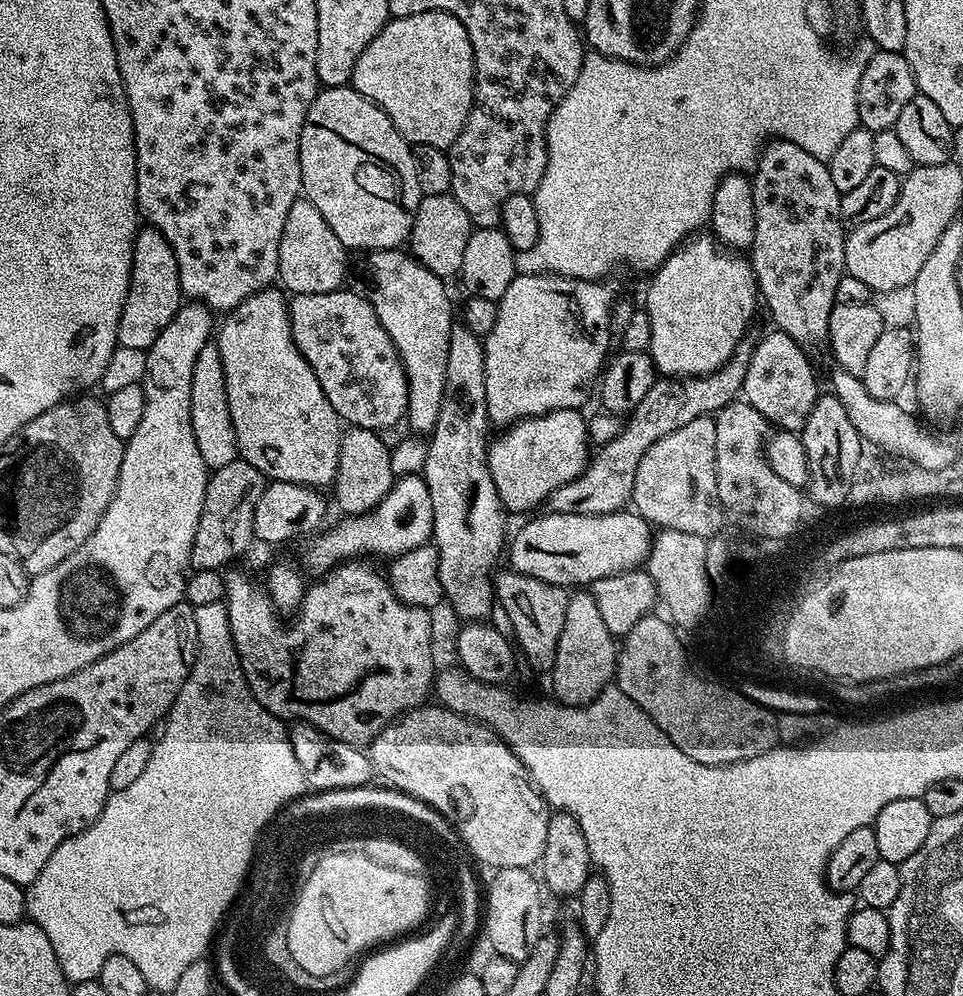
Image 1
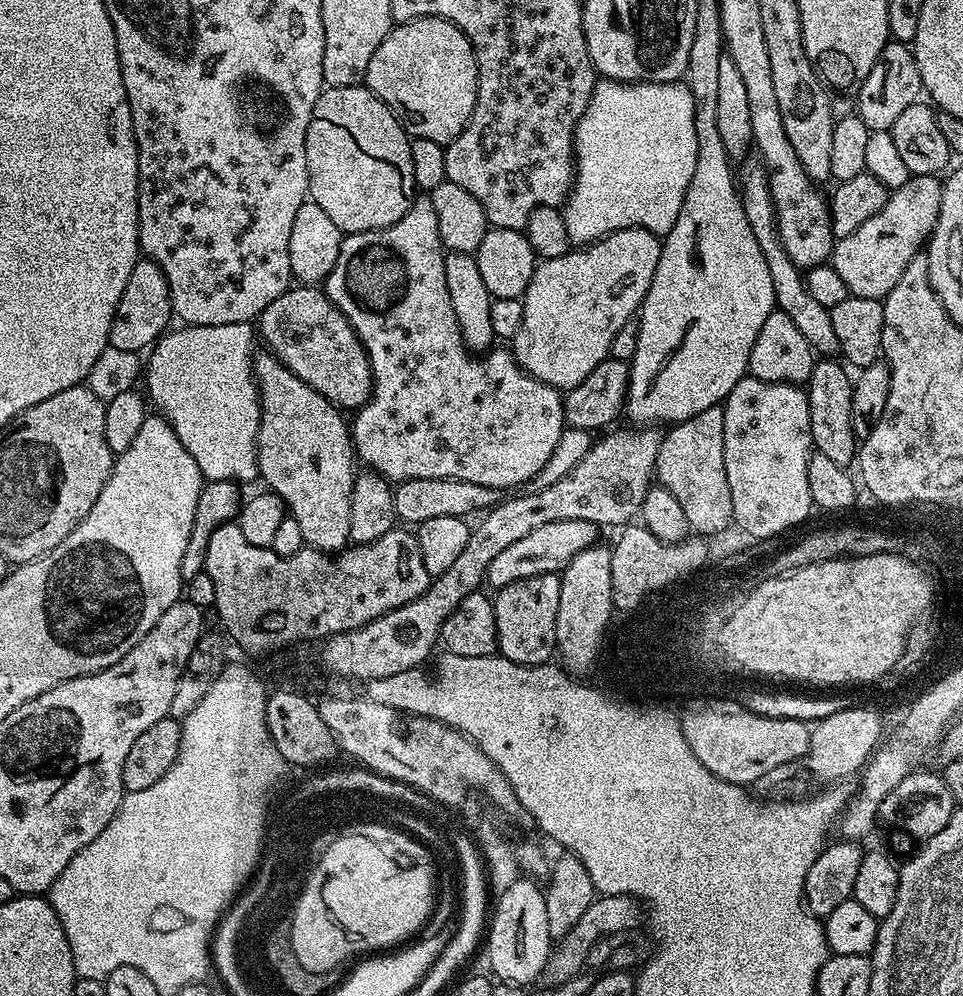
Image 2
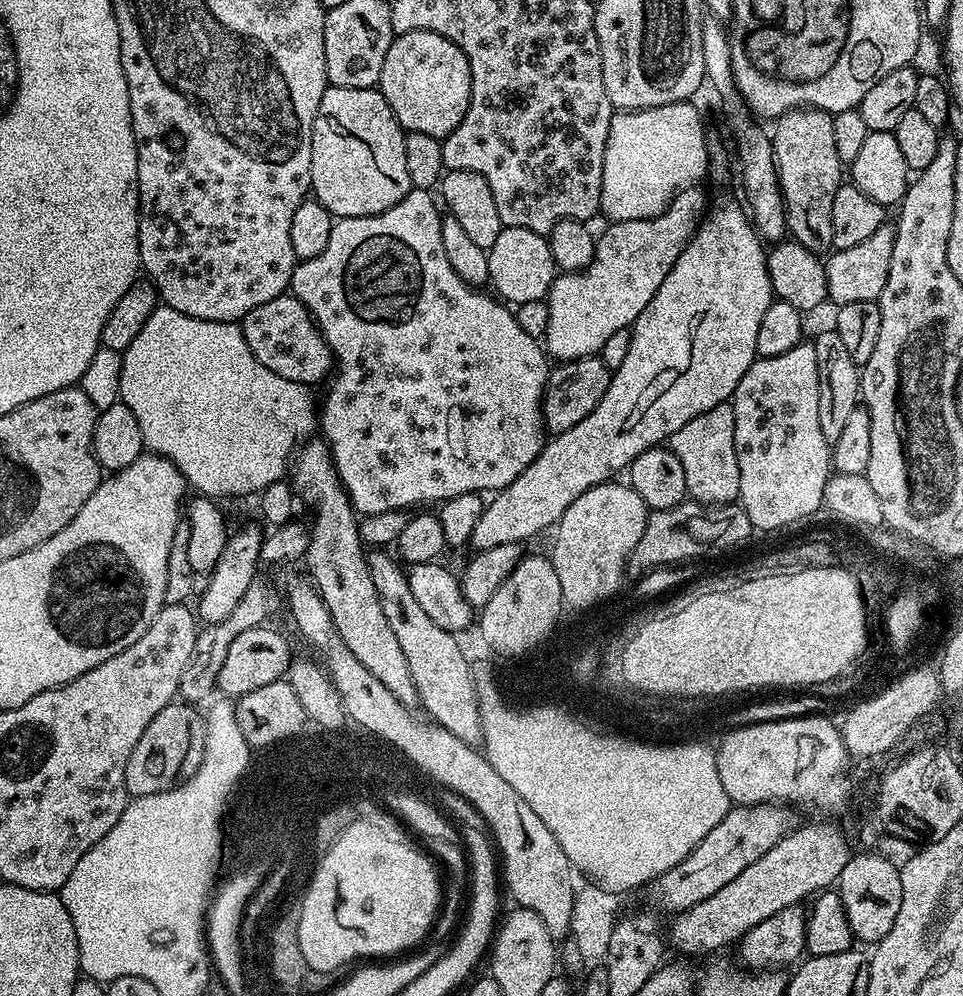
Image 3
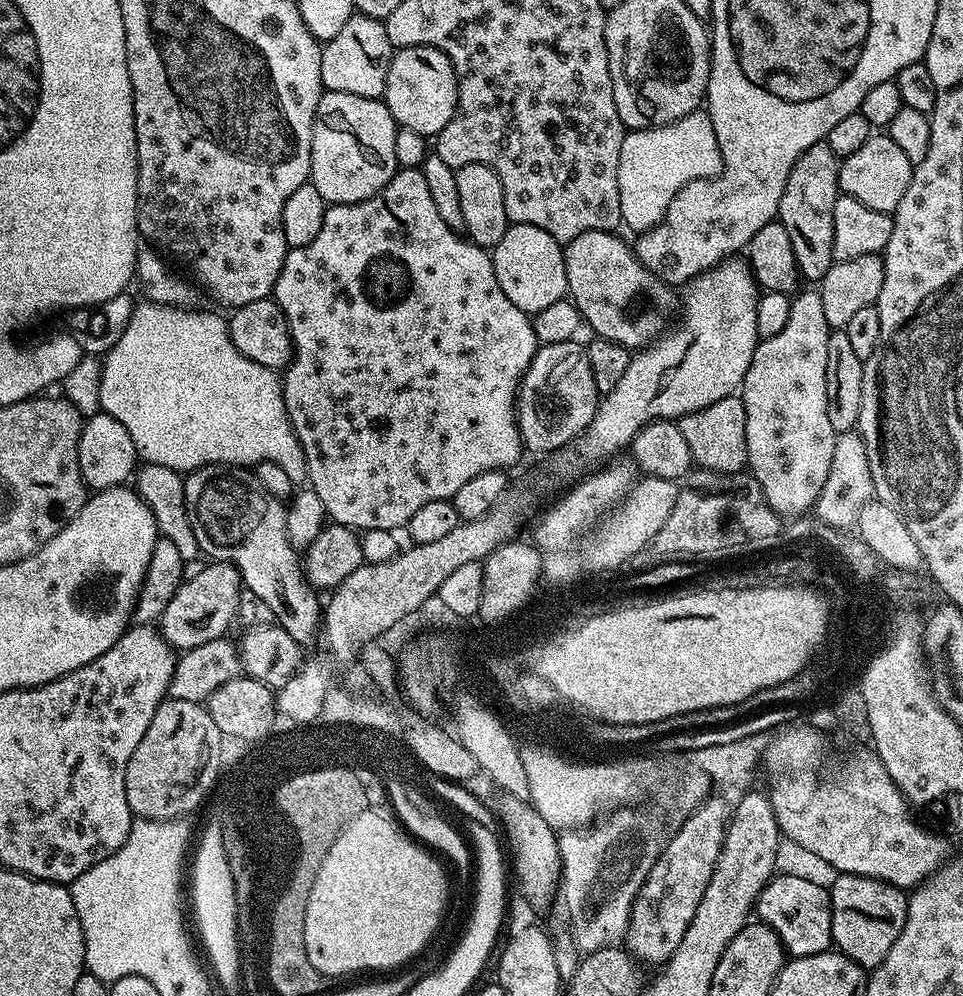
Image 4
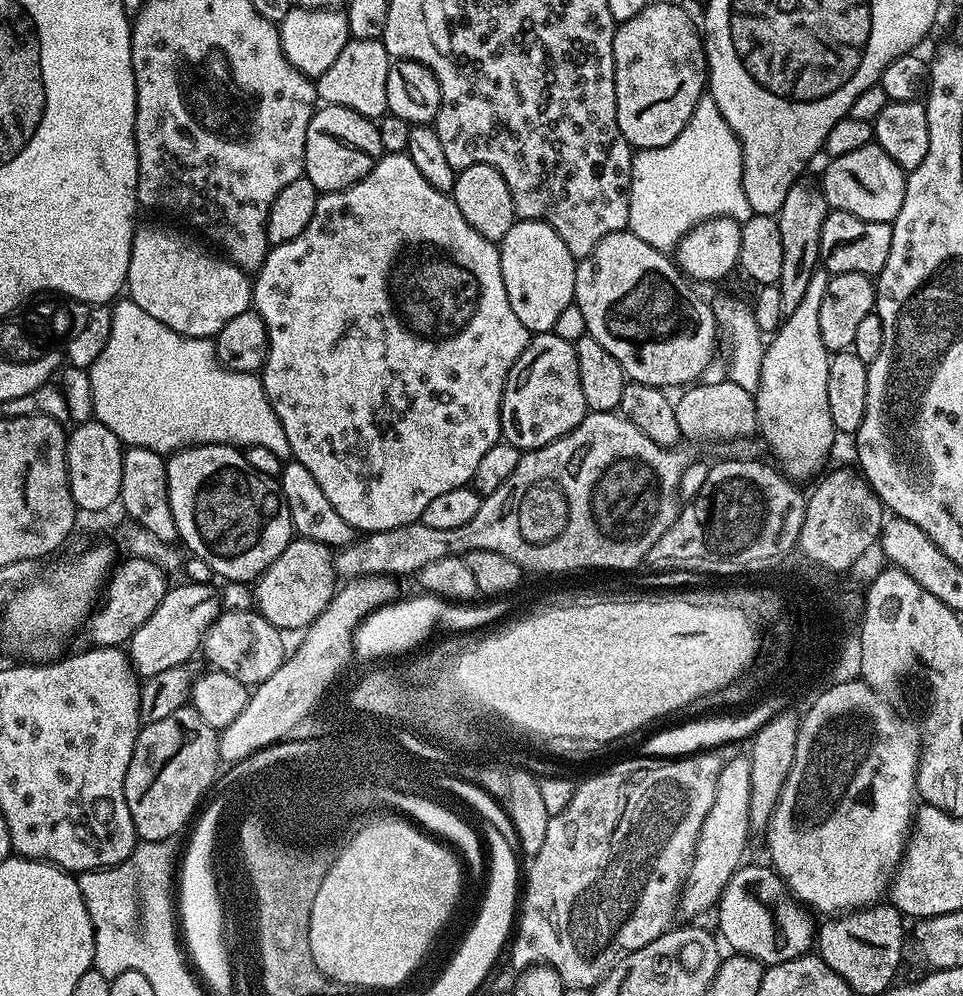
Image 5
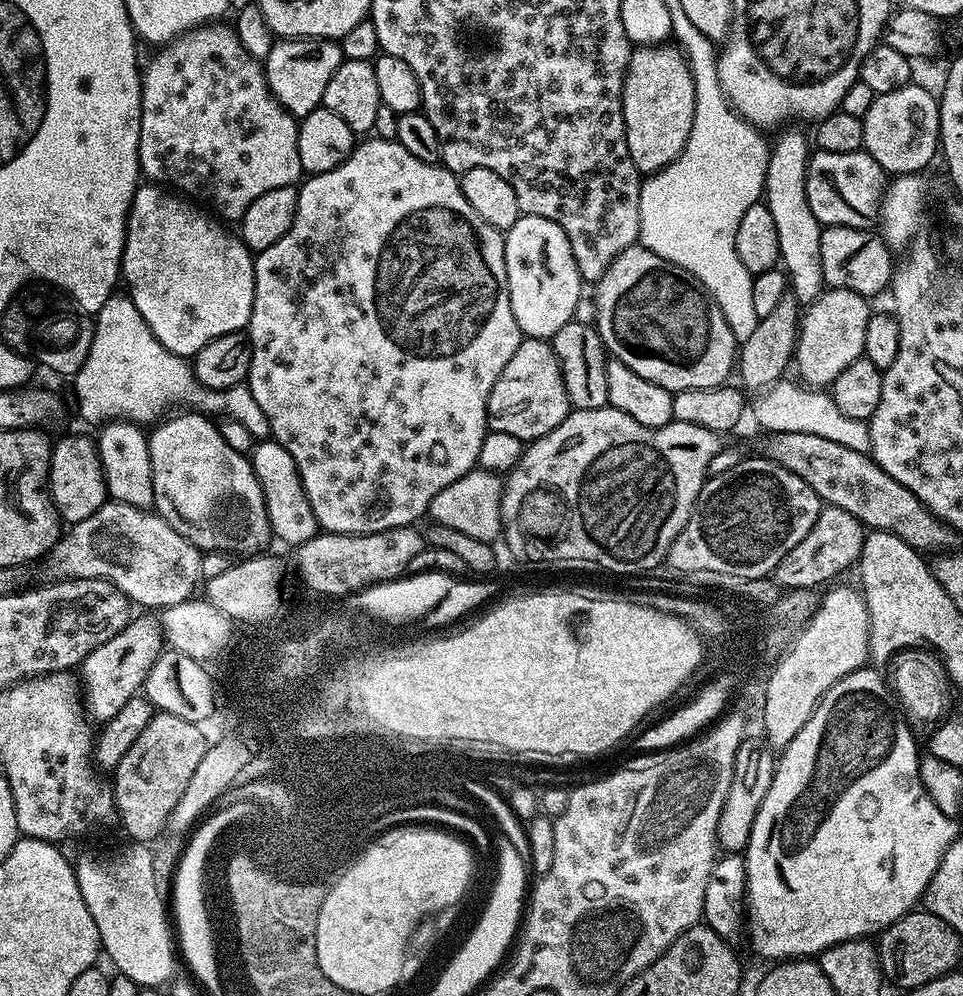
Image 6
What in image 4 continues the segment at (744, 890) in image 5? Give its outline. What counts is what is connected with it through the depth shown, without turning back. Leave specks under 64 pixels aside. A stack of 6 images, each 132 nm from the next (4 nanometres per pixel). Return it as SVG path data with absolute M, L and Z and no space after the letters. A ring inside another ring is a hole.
M773 875L756 898L754 912L759 923L768 924L778 934L789 957L827 952L832 943L832 897L829 889L804 876Z

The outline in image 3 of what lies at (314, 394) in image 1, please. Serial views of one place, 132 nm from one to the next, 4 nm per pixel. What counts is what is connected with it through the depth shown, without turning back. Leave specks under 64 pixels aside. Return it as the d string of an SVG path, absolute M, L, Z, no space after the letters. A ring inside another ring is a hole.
M312 438L300 445L290 461L290 485L299 503L309 504L316 515L316 525L312 524L310 528L311 536L306 555L309 572L307 575L320 597L324 599L326 610L330 610L330 618L342 642L348 647L350 654L354 654L354 658L358 658L358 662L362 662L362 666L366 666L366 670L370 670L370 674L374 674L378 682L382 682L382 686L386 686L390 694L394 694L394 698L398 698L398 702L415 705L416 687L414 678L410 678L410 666L406 666L406 654L402 654L402 646L398 646L398 638L394 638L394 630L390 630L386 614L382 614L382 602L378 598L378 590L374 590L374 578L370 578L366 545L360 539L358 513L338 478L338 470L323 439Z

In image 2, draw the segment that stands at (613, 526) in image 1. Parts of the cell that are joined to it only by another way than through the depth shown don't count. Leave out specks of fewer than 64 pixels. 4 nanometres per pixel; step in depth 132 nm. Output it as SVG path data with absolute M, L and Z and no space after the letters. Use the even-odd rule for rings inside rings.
M558 521L549 522L538 529L531 530L526 538L513 542L502 554L497 555L486 575L487 587L499 590L518 582L522 578L530 578L547 572L561 573L574 557L582 554L582 550L593 547L597 543L597 525L588 521Z

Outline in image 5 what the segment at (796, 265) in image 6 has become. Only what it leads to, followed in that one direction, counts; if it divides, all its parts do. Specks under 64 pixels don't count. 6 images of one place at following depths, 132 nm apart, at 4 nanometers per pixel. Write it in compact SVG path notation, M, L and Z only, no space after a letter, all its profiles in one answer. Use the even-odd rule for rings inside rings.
M816 271L806 285L806 295L802 302L798 302L798 310L787 313L781 320L780 327L767 341L762 358L762 376L754 393L759 439L766 448L768 443L769 450L776 455L775 463L780 471L793 482L810 479L823 466L824 459L832 452L832 443L838 439L836 427L830 418L830 401L826 395L830 353L822 342L822 330L818 327L818 310L822 310L822 298L828 296L828 277L829 273Z

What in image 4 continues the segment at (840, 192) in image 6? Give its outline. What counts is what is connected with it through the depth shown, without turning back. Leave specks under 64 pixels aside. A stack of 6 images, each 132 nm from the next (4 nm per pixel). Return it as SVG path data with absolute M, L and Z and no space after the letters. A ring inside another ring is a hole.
M874 134L854 154L840 160L841 193L858 198L870 210L895 213L902 194L906 194L906 186L910 186L913 167L910 158L906 158L906 153L888 135Z

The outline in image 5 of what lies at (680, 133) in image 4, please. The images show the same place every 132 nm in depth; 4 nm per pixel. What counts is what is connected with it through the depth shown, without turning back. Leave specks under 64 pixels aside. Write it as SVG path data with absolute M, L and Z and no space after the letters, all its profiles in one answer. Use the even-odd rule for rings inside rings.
M705 94L682 134L670 146L641 148L633 155L628 228L642 242L667 253L690 229L715 216L748 220L754 213L742 186L743 173L742 146L726 118L722 118L718 102Z

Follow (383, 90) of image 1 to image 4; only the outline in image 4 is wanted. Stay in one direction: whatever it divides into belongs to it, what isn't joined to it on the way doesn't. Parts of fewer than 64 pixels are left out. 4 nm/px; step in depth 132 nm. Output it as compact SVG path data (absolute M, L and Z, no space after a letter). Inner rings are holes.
M434 46L395 49L382 99L399 127L418 130L418 134L435 138L456 113L458 86L452 60Z

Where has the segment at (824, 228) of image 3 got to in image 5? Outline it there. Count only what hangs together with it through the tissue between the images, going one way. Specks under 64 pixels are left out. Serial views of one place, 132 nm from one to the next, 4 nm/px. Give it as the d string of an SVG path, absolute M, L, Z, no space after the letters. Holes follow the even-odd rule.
M801 178L794 186L790 186L790 194L786 194L786 202L782 202L782 210L778 214L780 221L780 233L782 234L782 274L780 275L779 290L782 294L782 310L785 314L798 310L798 302L802 302L806 295L806 285L810 278L818 271L820 264L820 235L822 234L822 222L829 214L829 206L823 191L816 188L808 181Z

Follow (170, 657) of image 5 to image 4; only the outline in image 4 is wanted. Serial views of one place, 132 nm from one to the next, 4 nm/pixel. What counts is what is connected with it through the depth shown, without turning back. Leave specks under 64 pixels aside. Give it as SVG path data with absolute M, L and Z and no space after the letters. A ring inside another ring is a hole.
M208 562L202 574L185 580L170 600L170 606L161 614L158 621L160 632L173 649L187 650L202 646L202 642L214 642L225 635L224 632L237 619L239 606L240 571L234 564Z

